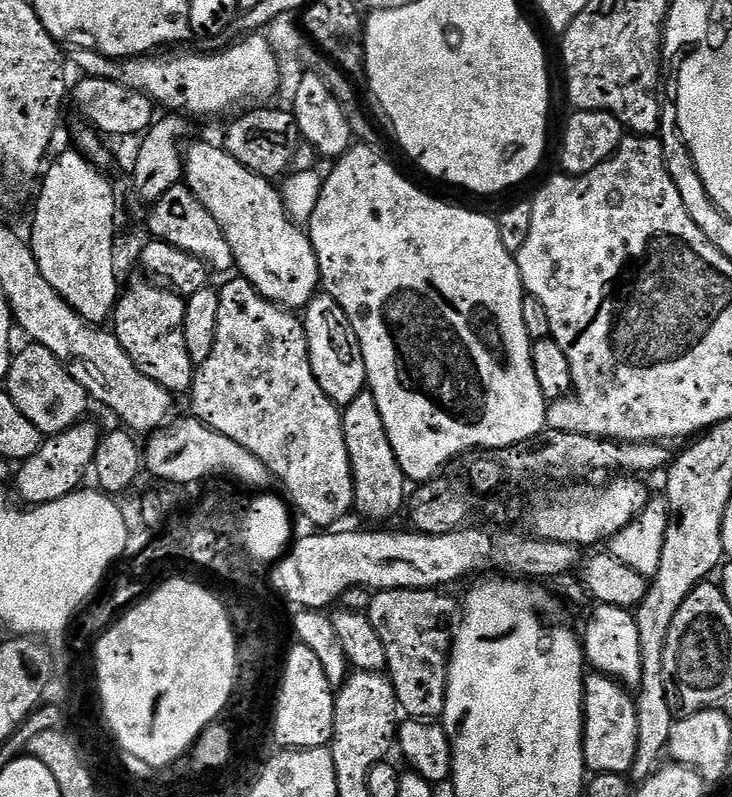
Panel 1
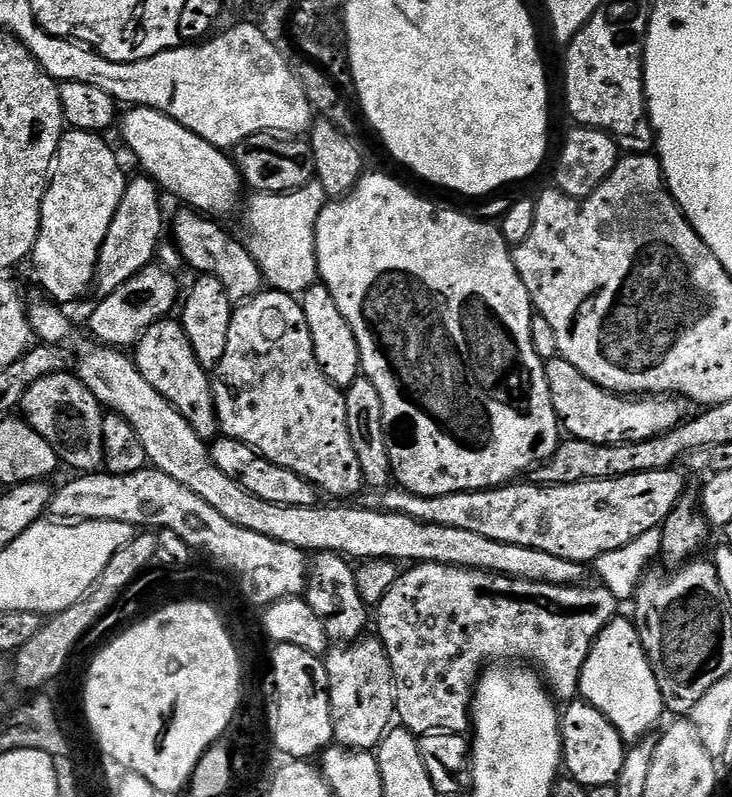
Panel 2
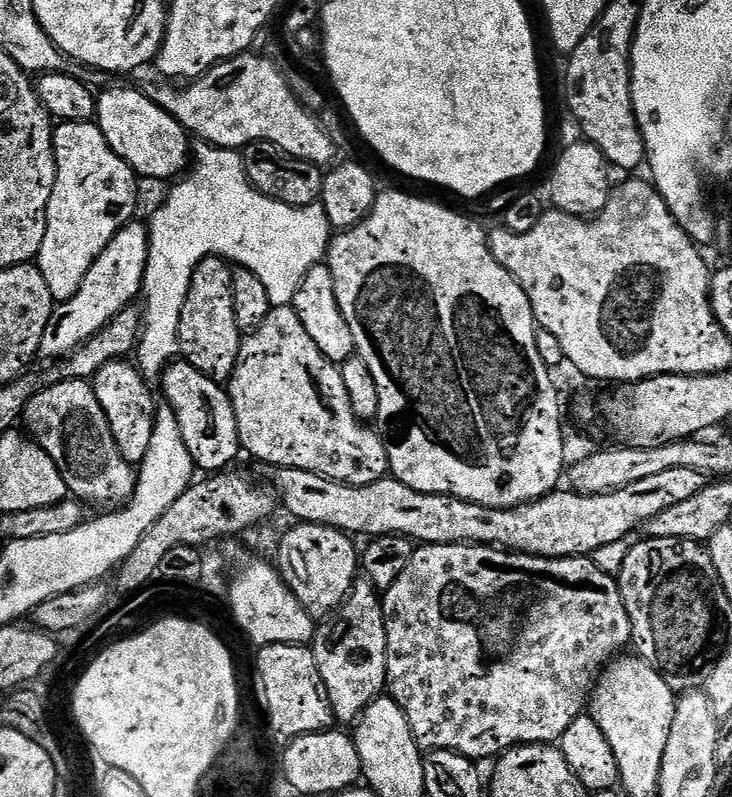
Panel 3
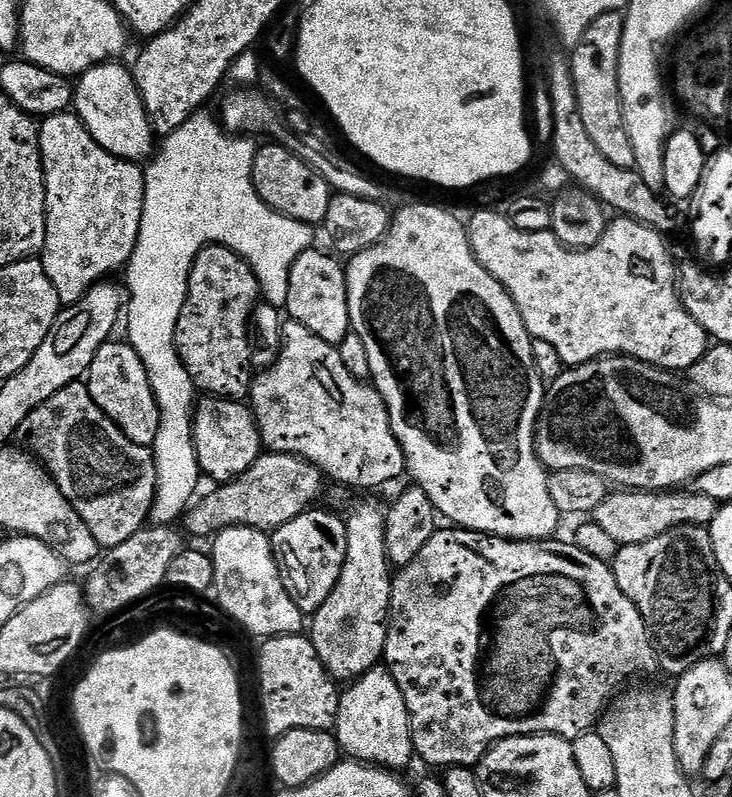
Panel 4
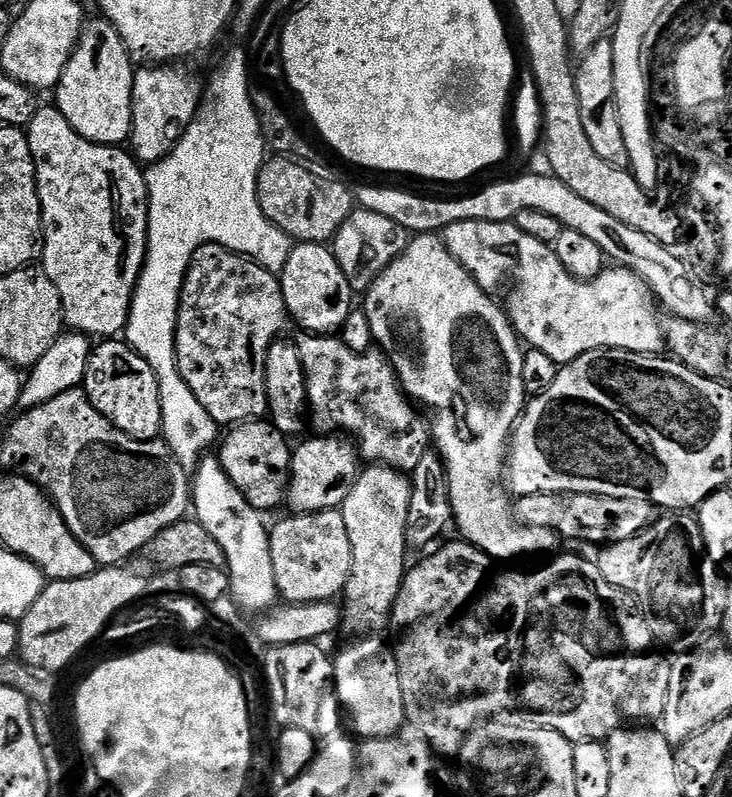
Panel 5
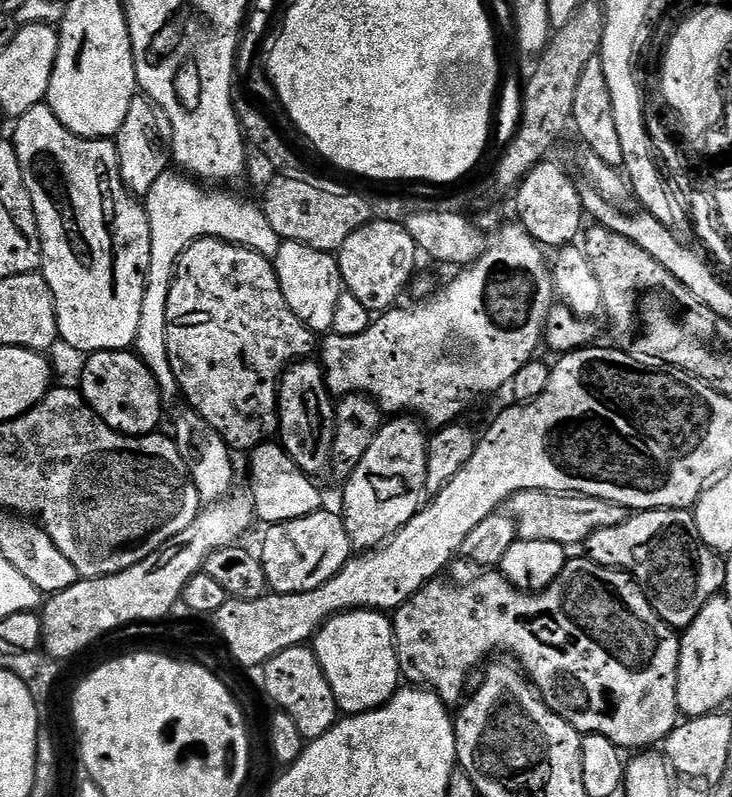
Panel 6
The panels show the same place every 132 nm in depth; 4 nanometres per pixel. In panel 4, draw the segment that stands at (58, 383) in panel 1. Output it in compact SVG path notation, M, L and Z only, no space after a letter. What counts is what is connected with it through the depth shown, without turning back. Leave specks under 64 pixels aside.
M87 383L66 386L42 402L22 422L18 440L54 477L101 549L122 546L149 523L158 486L155 451L130 442L96 405Z

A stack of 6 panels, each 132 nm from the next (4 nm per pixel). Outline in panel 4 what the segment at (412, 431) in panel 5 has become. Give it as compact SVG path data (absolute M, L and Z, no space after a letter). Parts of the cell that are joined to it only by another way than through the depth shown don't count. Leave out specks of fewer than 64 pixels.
M285 319L282 346L274 363L253 379L250 407L260 430L261 445L269 453L282 456L300 456L320 468L327 479L351 488L380 488L406 472L404 450L394 430L386 402L371 383L356 380L342 363L339 347L322 342L318 334L306 330L302 322Z

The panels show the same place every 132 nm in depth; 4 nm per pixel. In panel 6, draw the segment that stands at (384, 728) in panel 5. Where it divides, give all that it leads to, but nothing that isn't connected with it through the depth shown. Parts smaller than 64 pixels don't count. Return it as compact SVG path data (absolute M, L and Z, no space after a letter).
M383 611L339 612L317 628L310 647L326 674L326 682L330 682L330 690L334 690L336 706L341 713L355 714L380 708L401 687L392 621Z

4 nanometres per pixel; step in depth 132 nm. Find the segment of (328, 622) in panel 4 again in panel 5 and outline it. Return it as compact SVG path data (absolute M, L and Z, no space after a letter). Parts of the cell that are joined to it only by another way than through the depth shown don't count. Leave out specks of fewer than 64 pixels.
M379 462L373 463L361 471L347 494L343 507L339 509L346 522L346 534L350 534L350 574L344 583L342 593L342 615L339 627L349 632L349 637L363 638L369 634L379 633L380 627L389 623L392 607L400 593L404 581L406 563L404 564L404 548L406 549L406 510L410 504L410 480L403 471Z

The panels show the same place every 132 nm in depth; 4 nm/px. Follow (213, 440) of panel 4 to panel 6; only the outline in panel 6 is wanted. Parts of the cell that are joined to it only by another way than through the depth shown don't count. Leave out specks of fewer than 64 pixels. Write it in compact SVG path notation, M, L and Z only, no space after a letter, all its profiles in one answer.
M261 442L251 449L250 456L252 456L250 500L254 505L254 516L257 521L264 520L265 525L281 524L321 511L320 492L312 481L315 479L309 473L300 471L299 466L288 457L279 443Z

